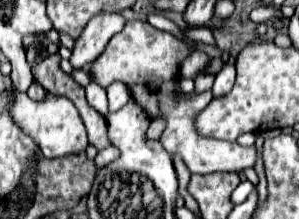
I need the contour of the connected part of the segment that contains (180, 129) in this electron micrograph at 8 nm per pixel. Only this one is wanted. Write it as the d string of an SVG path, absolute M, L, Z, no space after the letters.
M131 20L125 28L113 36L105 48L105 52L93 62L91 74L93 82L107 88L111 82L121 80L129 86L131 96L147 110L151 118L163 116L167 128L161 136L161 144L169 154L179 154L187 168L195 174L211 174L211 172L241 172L253 168L257 162L255 146L241 146L237 142L221 142L203 138L197 134L193 122L197 112L201 112L213 98L213 94L199 94L191 100L179 100L181 92L177 90L179 64L193 50L177 40L171 32L163 32L153 28L149 22Z

